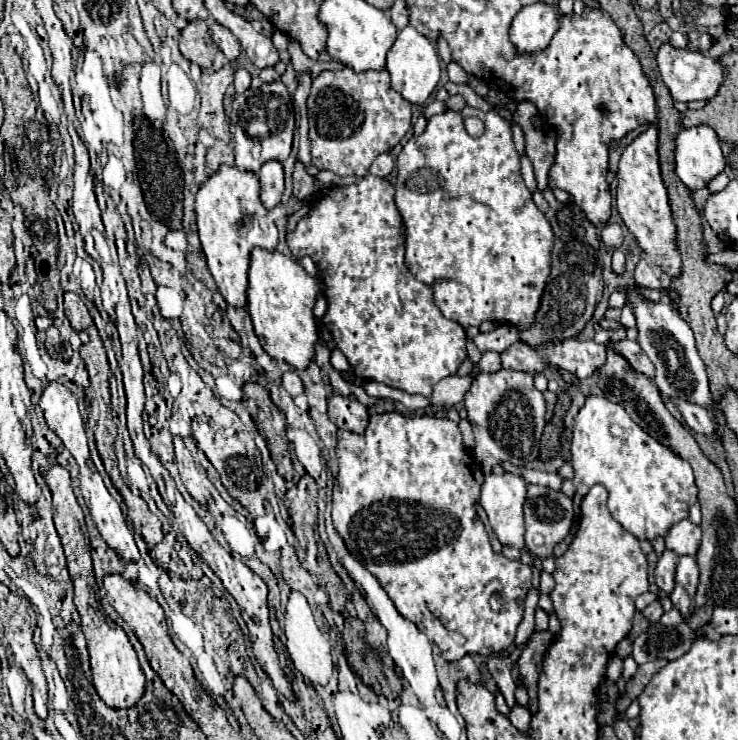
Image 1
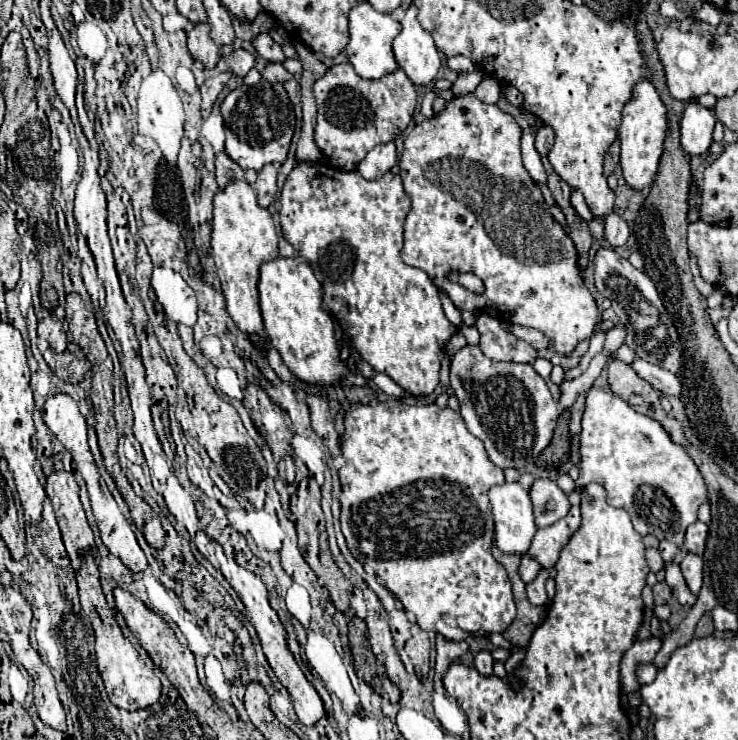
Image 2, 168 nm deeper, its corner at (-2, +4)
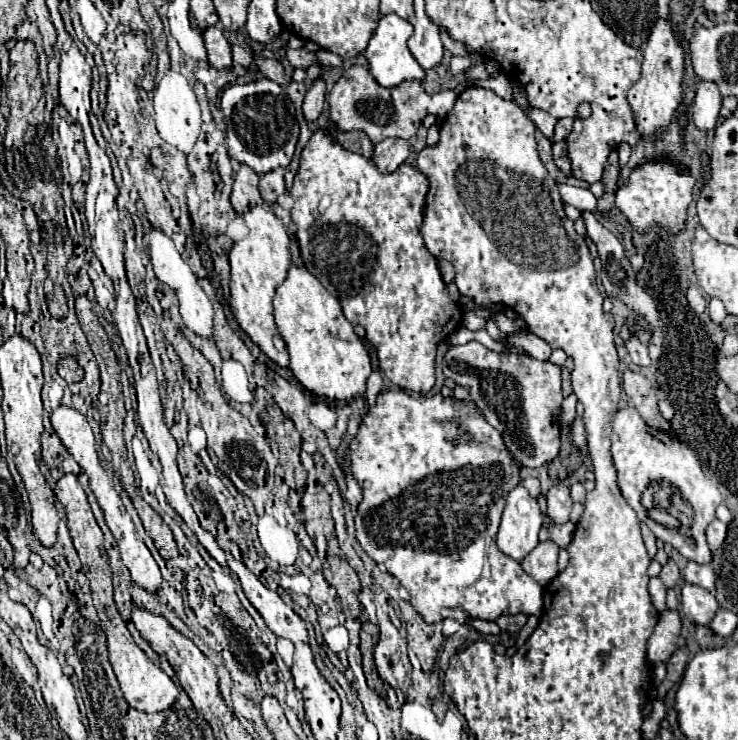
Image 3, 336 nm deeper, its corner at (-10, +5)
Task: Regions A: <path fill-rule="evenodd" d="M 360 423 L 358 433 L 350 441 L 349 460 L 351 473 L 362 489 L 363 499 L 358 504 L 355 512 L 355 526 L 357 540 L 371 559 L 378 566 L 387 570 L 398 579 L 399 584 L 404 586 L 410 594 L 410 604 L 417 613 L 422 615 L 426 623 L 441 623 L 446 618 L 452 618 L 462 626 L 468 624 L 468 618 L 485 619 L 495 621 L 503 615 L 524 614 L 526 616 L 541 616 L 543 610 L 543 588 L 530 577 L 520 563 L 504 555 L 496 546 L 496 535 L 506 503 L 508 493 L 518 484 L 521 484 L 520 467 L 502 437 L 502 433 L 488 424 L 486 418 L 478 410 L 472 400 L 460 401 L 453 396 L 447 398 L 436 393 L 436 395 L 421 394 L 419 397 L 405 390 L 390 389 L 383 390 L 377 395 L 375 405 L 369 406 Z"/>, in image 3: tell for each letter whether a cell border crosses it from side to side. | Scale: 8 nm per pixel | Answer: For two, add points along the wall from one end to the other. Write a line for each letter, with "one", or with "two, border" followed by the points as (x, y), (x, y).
A: one

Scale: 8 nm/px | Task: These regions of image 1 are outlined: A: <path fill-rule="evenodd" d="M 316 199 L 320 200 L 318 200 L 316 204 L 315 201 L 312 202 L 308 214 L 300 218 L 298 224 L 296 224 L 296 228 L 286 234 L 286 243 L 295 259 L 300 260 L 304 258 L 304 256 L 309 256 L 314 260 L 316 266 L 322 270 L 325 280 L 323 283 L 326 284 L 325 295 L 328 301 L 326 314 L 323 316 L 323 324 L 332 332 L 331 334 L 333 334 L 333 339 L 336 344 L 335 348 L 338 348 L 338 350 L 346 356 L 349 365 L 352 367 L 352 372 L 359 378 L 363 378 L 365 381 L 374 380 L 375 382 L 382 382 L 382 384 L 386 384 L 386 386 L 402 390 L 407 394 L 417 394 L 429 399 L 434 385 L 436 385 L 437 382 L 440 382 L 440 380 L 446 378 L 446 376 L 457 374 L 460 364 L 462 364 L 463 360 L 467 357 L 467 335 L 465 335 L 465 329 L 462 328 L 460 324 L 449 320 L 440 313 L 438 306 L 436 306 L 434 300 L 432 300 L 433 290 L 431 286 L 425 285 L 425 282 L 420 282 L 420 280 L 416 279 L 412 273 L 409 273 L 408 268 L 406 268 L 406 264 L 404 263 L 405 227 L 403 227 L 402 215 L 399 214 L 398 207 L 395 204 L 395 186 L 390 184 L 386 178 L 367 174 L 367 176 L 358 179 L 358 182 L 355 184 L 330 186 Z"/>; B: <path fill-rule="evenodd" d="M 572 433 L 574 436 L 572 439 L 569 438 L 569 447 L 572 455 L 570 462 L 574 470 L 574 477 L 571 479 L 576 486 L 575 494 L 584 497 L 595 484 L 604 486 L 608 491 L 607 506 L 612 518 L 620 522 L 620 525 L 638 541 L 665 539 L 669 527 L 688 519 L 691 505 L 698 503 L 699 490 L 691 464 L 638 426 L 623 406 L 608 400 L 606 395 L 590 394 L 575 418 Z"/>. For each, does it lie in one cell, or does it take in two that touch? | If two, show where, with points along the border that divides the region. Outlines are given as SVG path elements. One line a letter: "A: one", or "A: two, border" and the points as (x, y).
A: one
B: one

